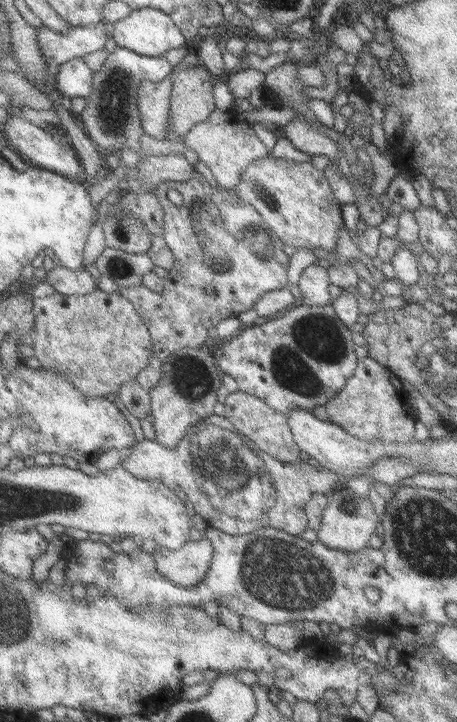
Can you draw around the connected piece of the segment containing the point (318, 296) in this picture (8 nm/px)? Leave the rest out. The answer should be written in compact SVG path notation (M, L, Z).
M321 265L317 266L316 269L313 266L308 266L303 271L299 284L297 284L302 293L303 304L311 305L311 307L330 304L332 298L327 293L329 284L326 268Z

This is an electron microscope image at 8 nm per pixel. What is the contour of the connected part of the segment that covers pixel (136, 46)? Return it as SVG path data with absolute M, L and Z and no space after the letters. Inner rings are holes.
M142 8L118 20L112 35L117 46L131 49L143 56L161 57L185 45L182 29L166 12L156 8Z

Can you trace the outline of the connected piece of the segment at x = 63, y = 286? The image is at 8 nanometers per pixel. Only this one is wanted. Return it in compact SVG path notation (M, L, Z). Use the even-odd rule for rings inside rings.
M62 264L51 269L44 281L51 285L55 292L65 296L81 296L98 289L98 284L85 268L71 270Z

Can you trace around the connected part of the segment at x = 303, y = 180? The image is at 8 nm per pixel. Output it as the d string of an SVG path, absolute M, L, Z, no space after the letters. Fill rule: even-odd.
M270 155L253 162L235 189L221 187L219 191L253 205L265 219L264 225L285 245L296 250L309 248L323 254L336 248L337 228L341 226L339 204L335 202L323 176L309 161L297 163Z

